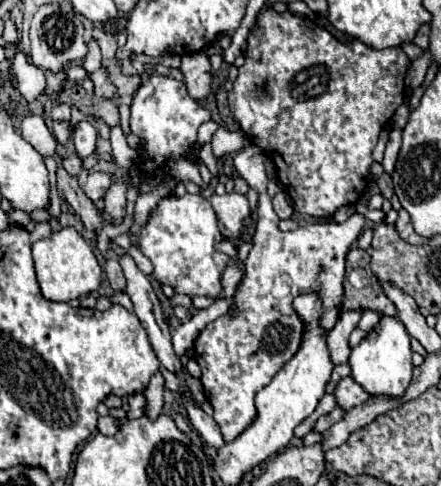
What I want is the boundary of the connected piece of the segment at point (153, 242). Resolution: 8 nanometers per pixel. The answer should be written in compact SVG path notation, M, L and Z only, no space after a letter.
M199 194L165 196L151 210L145 228L141 230L139 250L151 260L153 276L175 290L175 294L195 296L219 296L223 292L221 274L233 260L227 254L215 250L215 244L223 240L217 226L217 216L209 200Z

